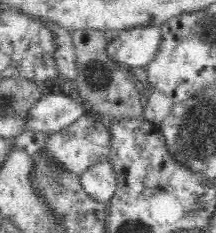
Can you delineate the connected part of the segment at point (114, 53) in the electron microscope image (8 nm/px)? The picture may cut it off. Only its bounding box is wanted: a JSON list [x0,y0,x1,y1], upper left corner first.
[104,25,161,68]

